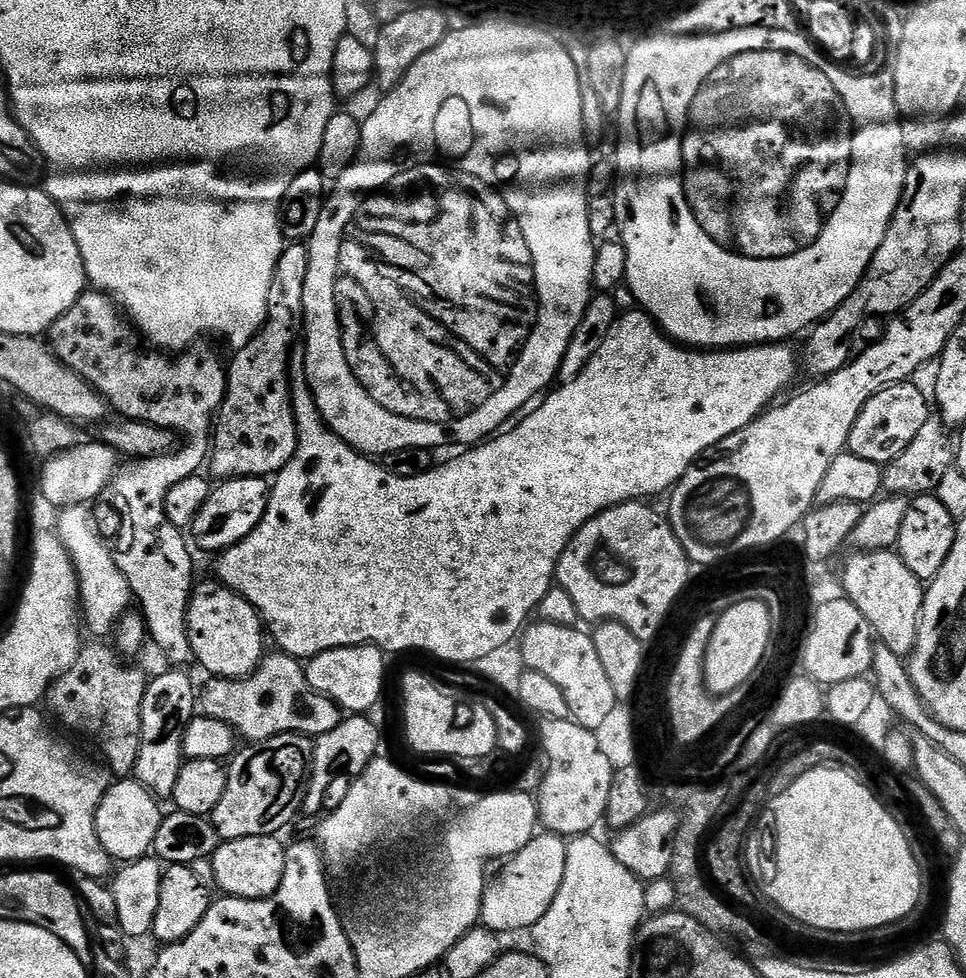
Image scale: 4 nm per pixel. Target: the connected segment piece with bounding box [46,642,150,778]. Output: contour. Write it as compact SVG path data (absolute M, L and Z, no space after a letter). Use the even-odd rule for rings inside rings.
M92 642L89 646L81 647L80 656L48 687L46 704L52 707L52 712L72 732L85 736L96 743L98 751L104 755L103 763L109 773L116 778L128 778L135 773L138 762L138 746L142 738L142 698L148 689L149 673L144 673L140 668L123 668L116 661L117 653L111 647L100 644L104 642Z

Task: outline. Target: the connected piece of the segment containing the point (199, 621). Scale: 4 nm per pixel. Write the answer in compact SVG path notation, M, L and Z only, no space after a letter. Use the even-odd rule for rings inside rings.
M219 582L204 584L201 588L199 585L193 591L192 599L188 601L188 637L196 655L195 663L201 664L209 672L209 677L242 680L245 676L251 676L266 655L263 635L265 636L265 633L262 631L260 613L249 600L245 600L238 593L230 591Z

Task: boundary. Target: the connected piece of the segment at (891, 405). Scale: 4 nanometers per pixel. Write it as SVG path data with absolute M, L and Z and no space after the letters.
M912 382L892 384L886 390L874 394L874 398L870 398L870 402L866 402L866 406L862 406L862 410L850 430L847 451L854 453L866 462L874 462L881 466L890 463L894 458L898 458L898 454L902 454L902 450L906 450L906 446L910 446L910 442L914 442L918 430L922 430L922 426L926 426L926 422L930 419L930 412L928 412L928 404L930 408L929 397L927 400L924 397L923 390L915 388L914 385L915 383Z

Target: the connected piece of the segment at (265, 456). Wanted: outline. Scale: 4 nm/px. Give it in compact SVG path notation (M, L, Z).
M304 242L285 243L284 249L282 250L282 254L278 258L278 266L274 266L274 278L270 278L270 291L268 291L268 294L266 297L266 310L268 311L268 317L266 318L266 322L264 323L264 325L260 327L260 333L258 333L257 336L253 338L253 340L250 341L250 343L248 343L244 348L239 349L239 351L237 351L235 355L233 355L236 357L233 358L232 364L230 360L230 363L227 365L226 375L228 377L228 393L224 395L224 400L223 402L220 403L220 411L214 421L214 431L211 433L211 436L210 436L210 468L212 464L212 472L213 472L213 473L211 472L211 475L213 477L215 477L214 475L216 475L217 477L215 479L217 481L223 482L223 481L230 480L238 476L258 476L261 478L275 477L276 473L284 469L284 467L286 466L286 462L290 462L290 458L294 454L294 450L296 449L296 427L294 426L294 410L290 406L290 386L288 385L288 354L289 354L290 349L293 347L293 345L297 343L296 332L298 336L298 329L301 327L301 324L304 318L304 283L306 282L306 270L310 270L310 254L308 253L307 243L304 243Z

